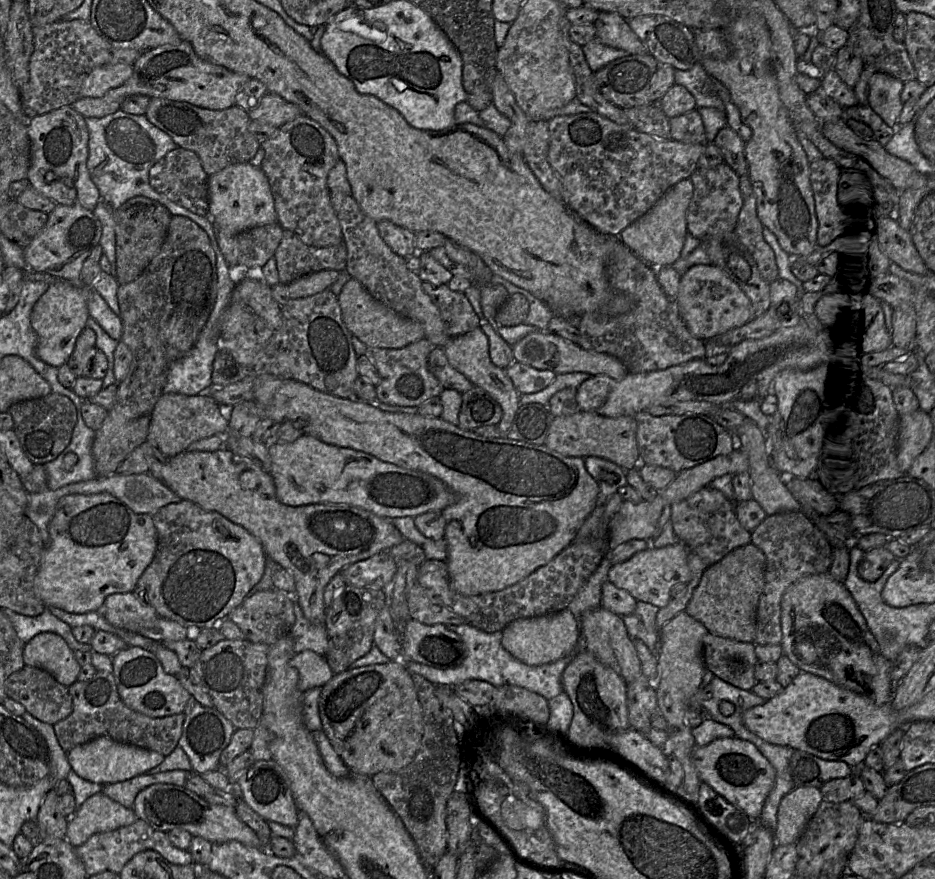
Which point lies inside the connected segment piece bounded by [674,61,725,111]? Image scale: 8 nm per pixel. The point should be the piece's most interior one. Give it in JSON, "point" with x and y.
{"point":[696,80]}

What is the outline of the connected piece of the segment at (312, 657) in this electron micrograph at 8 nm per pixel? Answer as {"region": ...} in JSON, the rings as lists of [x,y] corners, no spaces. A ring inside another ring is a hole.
{"region":[[[303,650],[295,654],[291,665],[298,671],[297,687],[302,693],[316,687],[322,688],[335,675],[325,656],[312,650]]]}

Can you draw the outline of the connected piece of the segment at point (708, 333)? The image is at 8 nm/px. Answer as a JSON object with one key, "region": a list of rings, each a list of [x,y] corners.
{"region":[[[695,265],[680,280],[676,304],[691,334],[709,341],[753,319],[754,311],[747,295],[722,269],[715,265]]]}

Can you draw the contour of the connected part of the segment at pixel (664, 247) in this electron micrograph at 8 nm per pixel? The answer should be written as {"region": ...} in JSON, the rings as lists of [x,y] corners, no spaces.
{"region":[[[688,178],[679,181],[666,191],[645,215],[625,228],[619,235],[620,240],[654,268],[672,267],[681,257],[681,251],[688,234],[687,212],[692,197],[692,180]]]}

